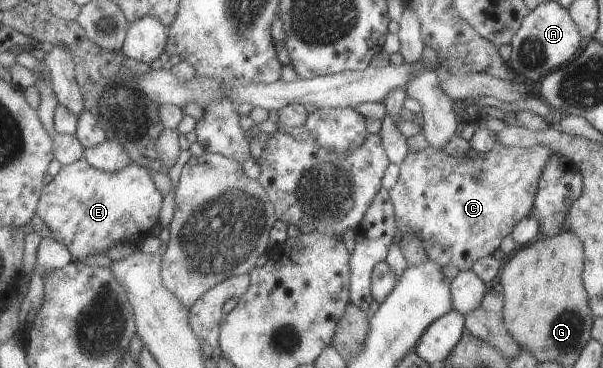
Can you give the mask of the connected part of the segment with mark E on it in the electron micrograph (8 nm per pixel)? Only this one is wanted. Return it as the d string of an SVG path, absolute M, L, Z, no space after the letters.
M85 157L71 164L63 165L53 180L44 186L37 215L42 219L52 237L62 242L71 251L75 262L82 262L90 255L103 255L108 249L128 243L139 248L142 241L152 236L154 227L160 221L164 195L156 187L150 169L142 164L132 163L117 172L107 172L94 167Z

